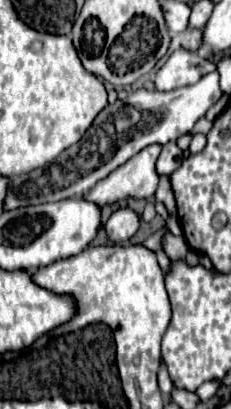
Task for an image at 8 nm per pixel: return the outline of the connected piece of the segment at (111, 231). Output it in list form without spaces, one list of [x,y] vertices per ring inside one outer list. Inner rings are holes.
[[[129,206],[117,208],[105,224],[105,230],[113,242],[129,240],[137,232],[137,228],[139,228],[139,214]]]

